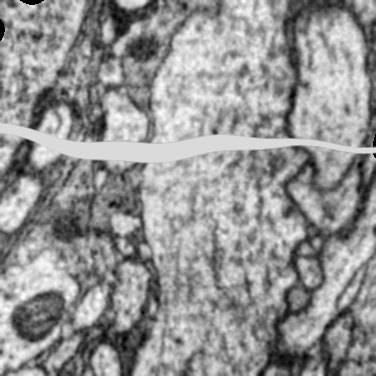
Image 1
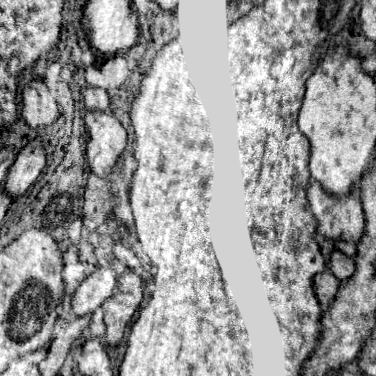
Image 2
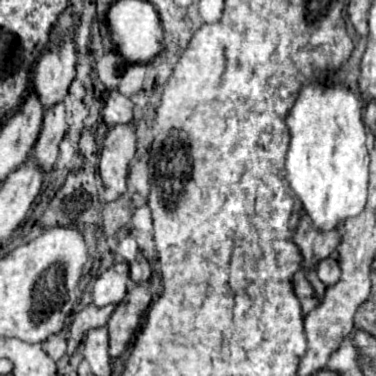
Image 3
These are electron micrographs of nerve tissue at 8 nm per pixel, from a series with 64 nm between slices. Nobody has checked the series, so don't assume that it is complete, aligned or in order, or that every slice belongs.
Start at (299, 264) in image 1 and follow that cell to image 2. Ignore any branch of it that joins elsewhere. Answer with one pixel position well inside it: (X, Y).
(343, 267)

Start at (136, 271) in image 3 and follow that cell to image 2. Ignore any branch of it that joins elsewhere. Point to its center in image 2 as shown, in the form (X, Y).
(125, 255)

